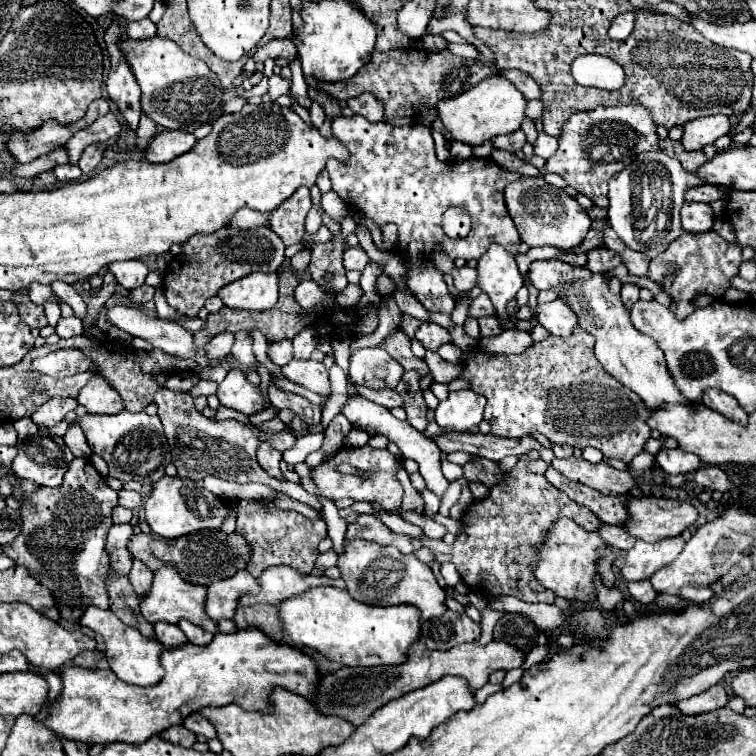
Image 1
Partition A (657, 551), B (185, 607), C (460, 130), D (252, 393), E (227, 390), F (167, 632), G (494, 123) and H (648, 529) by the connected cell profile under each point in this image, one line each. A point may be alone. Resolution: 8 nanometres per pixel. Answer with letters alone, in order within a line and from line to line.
A
B
C G
D E
F
H

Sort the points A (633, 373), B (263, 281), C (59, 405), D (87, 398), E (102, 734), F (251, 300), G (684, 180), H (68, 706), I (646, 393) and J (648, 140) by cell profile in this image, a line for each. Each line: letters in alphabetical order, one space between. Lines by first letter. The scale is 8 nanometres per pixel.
A I
B F
C
D
E H
G
J

